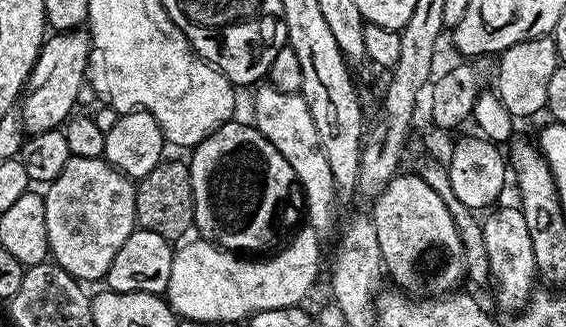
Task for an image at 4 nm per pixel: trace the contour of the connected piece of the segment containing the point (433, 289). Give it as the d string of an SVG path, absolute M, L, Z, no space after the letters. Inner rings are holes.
M416 172L405 173L391 179L378 197L371 202L371 220L375 236L379 238L379 251L384 272L394 281L398 290L413 299L432 299L452 293L462 280L466 280L465 252L451 219L451 211L431 187Z

